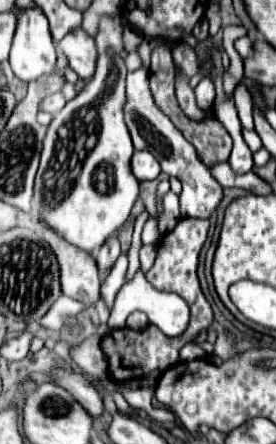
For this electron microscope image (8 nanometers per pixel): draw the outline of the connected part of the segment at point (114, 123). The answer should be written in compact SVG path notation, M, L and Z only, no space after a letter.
M124 16L100 18L96 76L50 122L34 184L34 214L68 244L88 254L100 250L108 234L124 224L138 198L138 180L130 168L134 146L124 122L126 92L120 58L124 24Z

